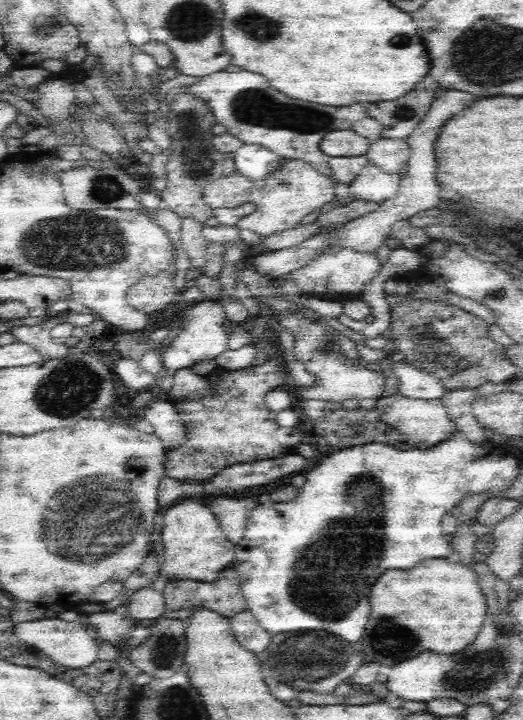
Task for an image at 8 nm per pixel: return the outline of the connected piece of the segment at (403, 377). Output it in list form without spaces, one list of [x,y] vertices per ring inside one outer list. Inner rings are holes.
[[[388,356],[386,361],[394,369],[393,372],[399,381],[397,393],[400,395],[421,400],[436,400],[445,394],[442,382],[435,374],[416,368],[406,361],[393,362]]]

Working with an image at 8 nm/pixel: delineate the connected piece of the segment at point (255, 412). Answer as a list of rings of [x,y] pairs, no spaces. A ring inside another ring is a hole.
[[[284,351],[281,353],[274,352],[270,358],[261,366],[254,368],[232,371],[230,376],[226,375],[218,382],[218,392],[220,396],[214,396],[214,384],[210,383],[208,392],[202,400],[198,401],[176,401],[173,405],[178,411],[186,431],[186,440],[170,452],[166,452],[165,457],[165,474],[176,479],[186,481],[200,481],[203,483],[220,470],[228,468],[228,462],[238,462],[238,464],[248,464],[258,462],[260,459],[283,458],[288,454],[296,452],[295,447],[300,444],[303,438],[298,430],[287,430],[280,428],[276,424],[276,413],[268,412],[264,404],[266,394],[272,390],[279,390],[290,380],[290,376],[285,371]],[[230,388],[236,388],[236,394],[226,394]]]

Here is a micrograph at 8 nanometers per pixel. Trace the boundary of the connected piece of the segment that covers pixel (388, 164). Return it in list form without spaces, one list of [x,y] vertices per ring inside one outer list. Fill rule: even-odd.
[[[378,137],[371,140],[365,155],[369,162],[380,170],[390,174],[403,174],[411,155],[411,148],[405,139],[392,140]]]

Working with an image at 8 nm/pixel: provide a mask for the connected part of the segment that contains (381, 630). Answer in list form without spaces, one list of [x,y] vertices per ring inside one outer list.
[[[442,558],[424,560],[412,570],[384,572],[376,580],[376,584],[372,585],[369,602],[372,608],[365,628],[366,634],[362,638],[362,646],[372,660],[384,664],[385,671],[394,664],[418,656],[426,650],[443,655],[453,655],[464,650],[474,642],[480,632],[487,615],[488,604],[475,572],[462,564],[454,564]]]

